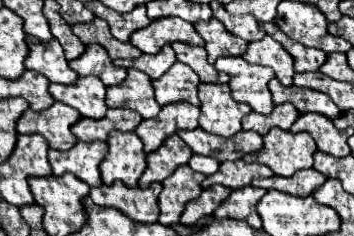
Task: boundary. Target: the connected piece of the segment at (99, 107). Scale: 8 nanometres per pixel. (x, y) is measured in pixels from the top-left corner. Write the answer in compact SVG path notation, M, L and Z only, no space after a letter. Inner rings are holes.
M79 77L75 85L51 83L49 93L55 97L55 101L71 105L83 117L101 119L109 109L105 105L105 85L99 81L99 77Z

